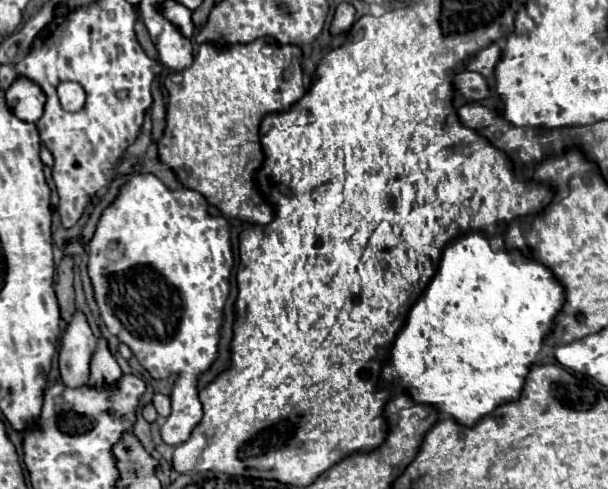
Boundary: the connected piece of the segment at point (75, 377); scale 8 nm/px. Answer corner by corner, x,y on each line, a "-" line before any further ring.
76,313
66,327
60,349
60,379
66,387
84,387
90,379
90,359
96,351
96,337
82,313

